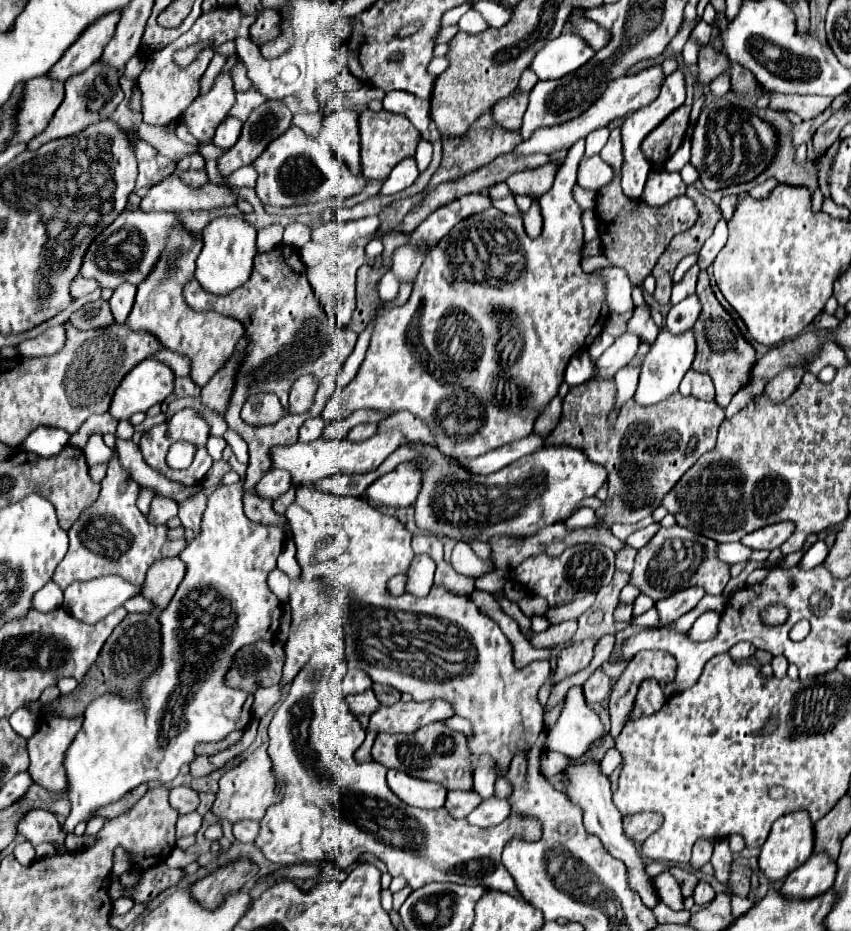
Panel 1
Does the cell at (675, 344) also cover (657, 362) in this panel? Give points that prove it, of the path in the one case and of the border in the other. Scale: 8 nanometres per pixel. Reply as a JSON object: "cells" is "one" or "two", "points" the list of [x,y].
{"cells":"one","points":[[668,356]]}

